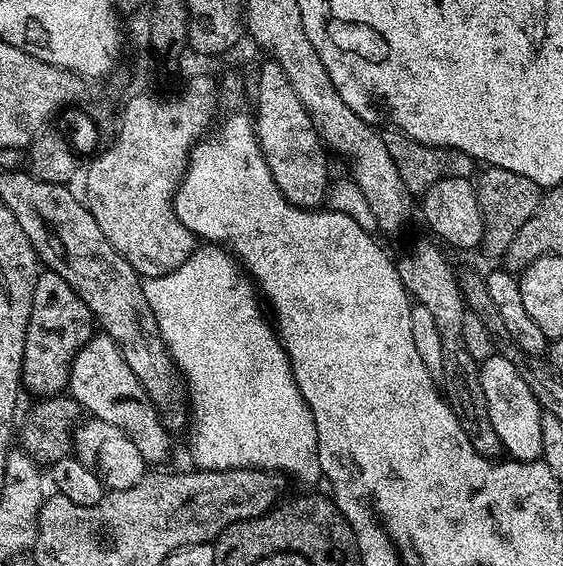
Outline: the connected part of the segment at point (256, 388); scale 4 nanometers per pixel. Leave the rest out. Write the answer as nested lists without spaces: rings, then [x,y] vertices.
[[[196,248],[173,272],[143,281],[145,303],[149,303],[167,354],[185,382],[185,393],[189,398],[191,457],[203,471],[263,469],[288,478],[296,477],[311,485],[321,477],[317,427],[301,391],[295,386],[287,351],[269,324],[268,314],[252,282],[237,265],[235,270],[229,258],[213,250],[216,248],[203,248],[207,249]]]

